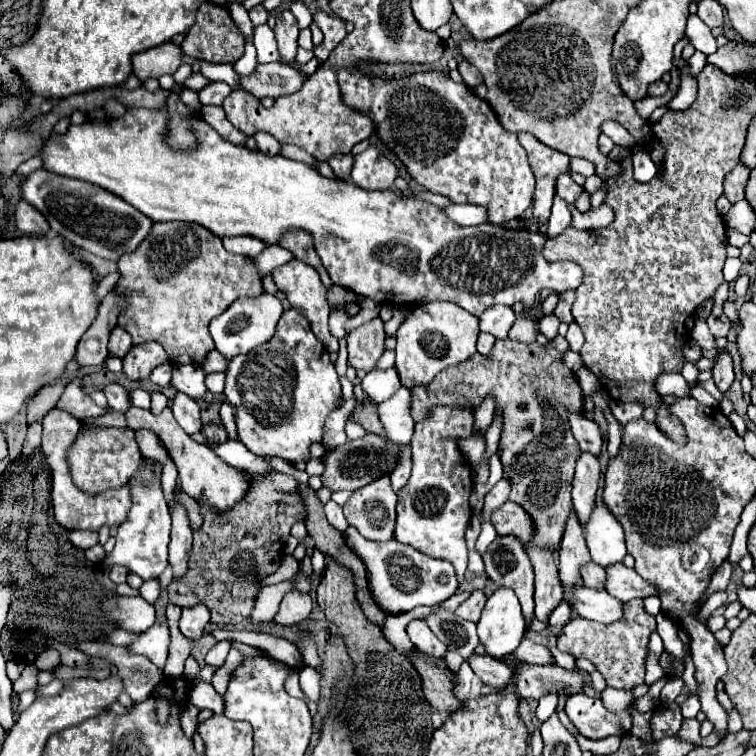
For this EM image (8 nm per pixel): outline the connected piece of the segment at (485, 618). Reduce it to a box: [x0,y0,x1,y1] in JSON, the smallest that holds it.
[478,587,526,657]

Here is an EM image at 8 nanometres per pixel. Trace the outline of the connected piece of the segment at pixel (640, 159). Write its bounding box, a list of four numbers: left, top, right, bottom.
[634,145,658,183]

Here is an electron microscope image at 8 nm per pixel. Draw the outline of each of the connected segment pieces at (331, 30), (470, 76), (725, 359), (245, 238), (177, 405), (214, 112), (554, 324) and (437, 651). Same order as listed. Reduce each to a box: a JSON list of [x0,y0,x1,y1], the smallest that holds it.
[[313,10,346,63],[458,61,482,87],[712,351,734,393],[224,235,268,259],[172,393,202,435],[202,105,246,145],[538,315,560,341],[406,619,446,659]]

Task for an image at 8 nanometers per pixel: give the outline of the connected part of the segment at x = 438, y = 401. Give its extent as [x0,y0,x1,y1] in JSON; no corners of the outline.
[412,337,584,623]

